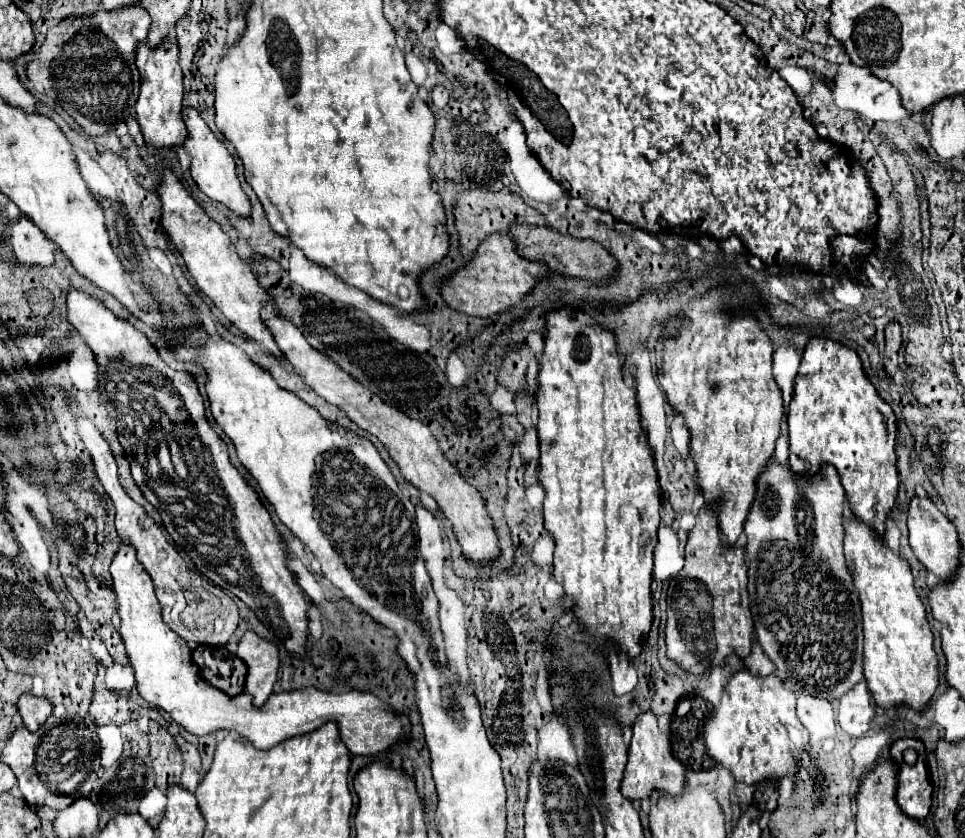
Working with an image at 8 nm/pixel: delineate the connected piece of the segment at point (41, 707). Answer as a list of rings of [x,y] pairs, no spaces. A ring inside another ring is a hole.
[[[23,694],[17,702],[17,710],[23,718],[25,728],[29,728],[29,730],[37,730],[51,716],[49,700],[33,696],[33,694]]]

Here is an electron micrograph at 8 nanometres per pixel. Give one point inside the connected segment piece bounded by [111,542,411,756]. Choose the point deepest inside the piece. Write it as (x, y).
(161, 661)

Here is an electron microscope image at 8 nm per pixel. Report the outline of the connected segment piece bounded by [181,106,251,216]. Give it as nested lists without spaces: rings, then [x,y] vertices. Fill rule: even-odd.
[[[183,106],[181,112],[183,112],[185,126],[189,130],[189,136],[183,142],[183,148],[185,148],[187,156],[191,158],[191,176],[197,182],[199,190],[205,196],[209,196],[211,200],[225,204],[235,214],[247,216],[251,212],[251,206],[249,206],[249,200],[247,200],[245,192],[241,190],[241,184],[239,184],[239,178],[237,178],[237,172],[235,172],[235,162],[233,162],[231,154],[227,152],[225,144],[209,130],[209,126],[205,124],[205,120],[201,118],[201,114],[199,114],[197,108]]]

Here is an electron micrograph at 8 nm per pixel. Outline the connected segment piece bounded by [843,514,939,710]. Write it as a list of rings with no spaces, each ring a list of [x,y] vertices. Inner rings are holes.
[[[845,514],[845,558],[859,592],[863,610],[865,634],[865,680],[881,708],[909,704],[921,710],[939,684],[937,656],[933,650],[933,634],[925,618],[925,606],[913,588],[913,574],[903,556],[885,546],[877,532],[855,518]]]

